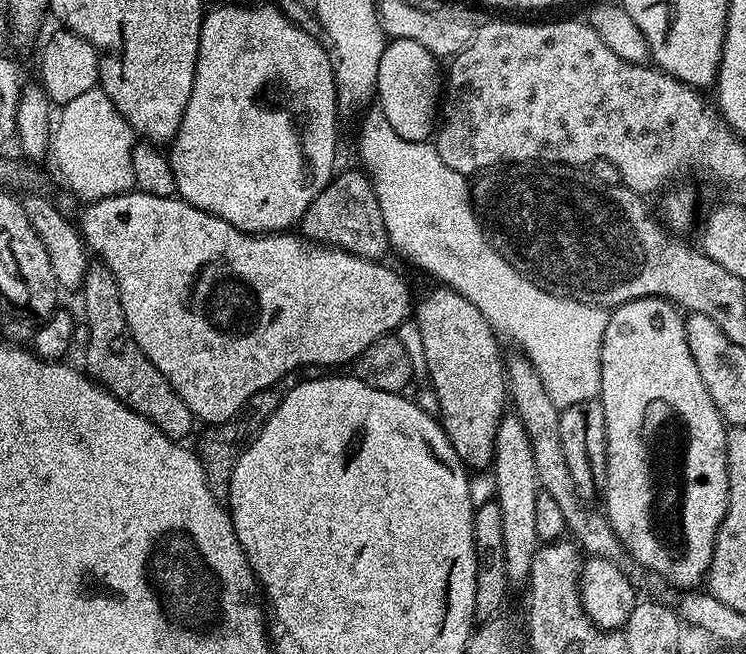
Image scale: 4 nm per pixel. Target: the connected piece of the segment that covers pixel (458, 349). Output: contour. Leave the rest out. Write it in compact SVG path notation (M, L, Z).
M447 286L419 297L414 308L416 332L424 351L430 387L438 398L438 423L465 465L491 465L500 420L506 414L504 356L497 333L462 294Z

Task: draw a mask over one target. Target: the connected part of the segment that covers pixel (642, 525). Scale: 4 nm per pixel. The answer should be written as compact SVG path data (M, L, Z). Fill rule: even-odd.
M642 296L637 300L627 300L625 304L615 305L611 309L606 328L602 334L602 354L600 355L600 394L599 402L606 414L606 478L602 493L602 511L607 516L610 526L614 526L614 534L622 542L637 565L657 572L668 584L679 590L696 590L705 583L708 567L712 561L712 551L716 535L720 529L722 518L728 505L728 433L726 421L721 416L718 406L714 406L714 398L710 398L710 390L706 390L706 382L702 382L702 374L698 374L698 366L694 366L694 358L690 354L690 346L686 342L684 330L685 317L681 309L671 300L662 296Z

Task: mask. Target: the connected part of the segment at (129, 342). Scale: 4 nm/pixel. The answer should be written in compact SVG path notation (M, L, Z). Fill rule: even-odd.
M89 263L82 293L84 292L84 320L88 323L88 349L84 352L84 364L89 376L103 388L113 392L123 404L142 414L158 430L165 432L171 440L180 442L192 432L194 417L182 398L170 386L170 382L142 354L138 342L130 334L126 314L122 310L122 298L114 274L105 264Z

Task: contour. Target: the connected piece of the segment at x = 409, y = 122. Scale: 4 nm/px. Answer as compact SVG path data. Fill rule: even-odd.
M391 39L379 56L376 100L386 120L400 138L427 141L434 132L442 94L442 72L437 57L410 39Z

